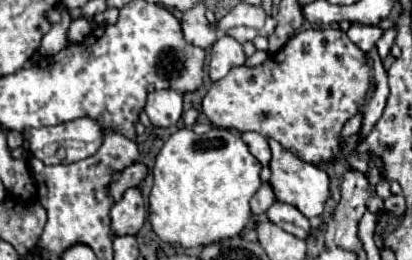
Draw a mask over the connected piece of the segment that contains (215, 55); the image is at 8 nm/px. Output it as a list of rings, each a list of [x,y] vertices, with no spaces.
[[[223,36],[213,42],[211,48],[211,62],[209,62],[209,78],[211,82],[217,82],[225,74],[229,74],[231,68],[241,66],[245,62],[245,54],[241,44],[235,38]]]

